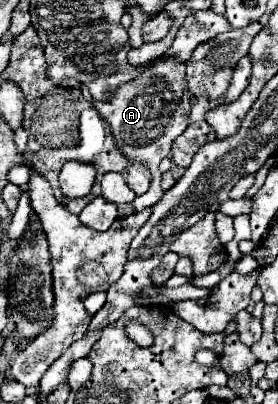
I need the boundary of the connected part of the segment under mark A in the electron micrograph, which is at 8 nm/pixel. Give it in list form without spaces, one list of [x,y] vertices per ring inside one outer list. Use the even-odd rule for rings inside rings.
[[[160,57],[152,61],[136,79],[122,83],[106,101],[94,101],[94,109],[108,121],[118,147],[130,161],[138,161],[148,165],[152,173],[152,181],[144,199],[132,201],[136,211],[152,207],[158,197],[164,193],[160,189],[158,165],[164,157],[170,155],[174,139],[188,127],[188,87],[186,87],[186,65],[178,57]]]

